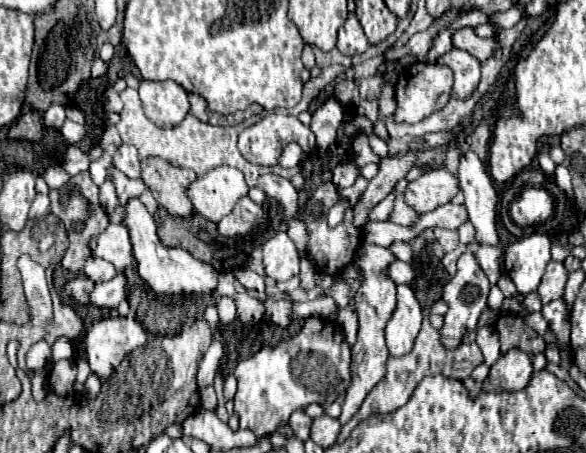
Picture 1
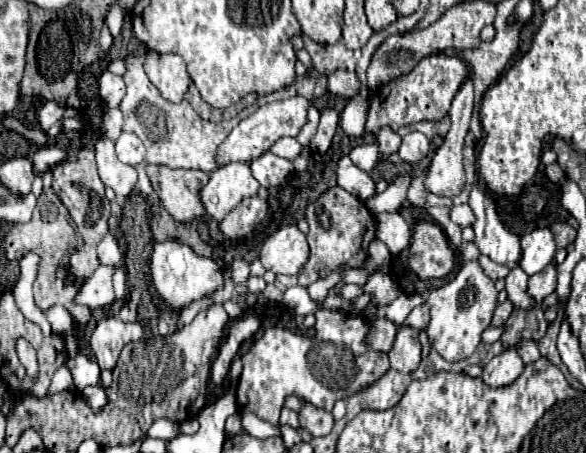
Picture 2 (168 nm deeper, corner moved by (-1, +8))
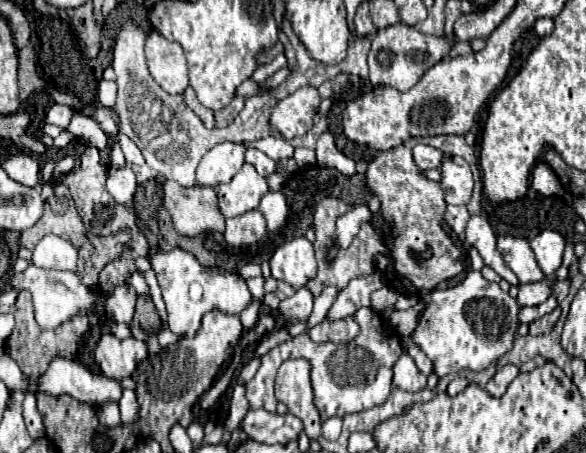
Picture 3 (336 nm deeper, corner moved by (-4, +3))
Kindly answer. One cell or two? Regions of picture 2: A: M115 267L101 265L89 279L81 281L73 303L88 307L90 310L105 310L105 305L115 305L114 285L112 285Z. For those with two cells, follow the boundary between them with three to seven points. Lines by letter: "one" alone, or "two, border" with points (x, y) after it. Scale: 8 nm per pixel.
A: one

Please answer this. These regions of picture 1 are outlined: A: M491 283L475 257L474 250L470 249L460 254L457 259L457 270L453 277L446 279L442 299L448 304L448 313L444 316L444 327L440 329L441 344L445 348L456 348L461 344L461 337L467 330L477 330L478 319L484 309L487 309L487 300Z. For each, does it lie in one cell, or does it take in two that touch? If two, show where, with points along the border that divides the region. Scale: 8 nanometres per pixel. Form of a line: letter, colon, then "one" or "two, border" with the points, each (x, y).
A: one

